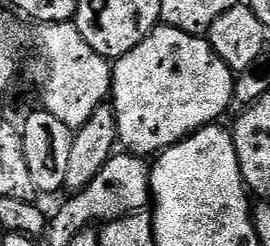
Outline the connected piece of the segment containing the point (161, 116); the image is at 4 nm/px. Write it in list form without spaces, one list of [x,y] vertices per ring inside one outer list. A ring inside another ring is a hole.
[[[158,24],[127,55],[116,58],[113,66],[113,88],[111,90],[111,108],[117,121],[118,142],[134,155],[160,155],[166,149],[180,143],[207,125],[220,122],[221,116],[234,104],[234,70],[219,59],[219,55],[209,46],[205,37],[187,35],[170,25]]]

